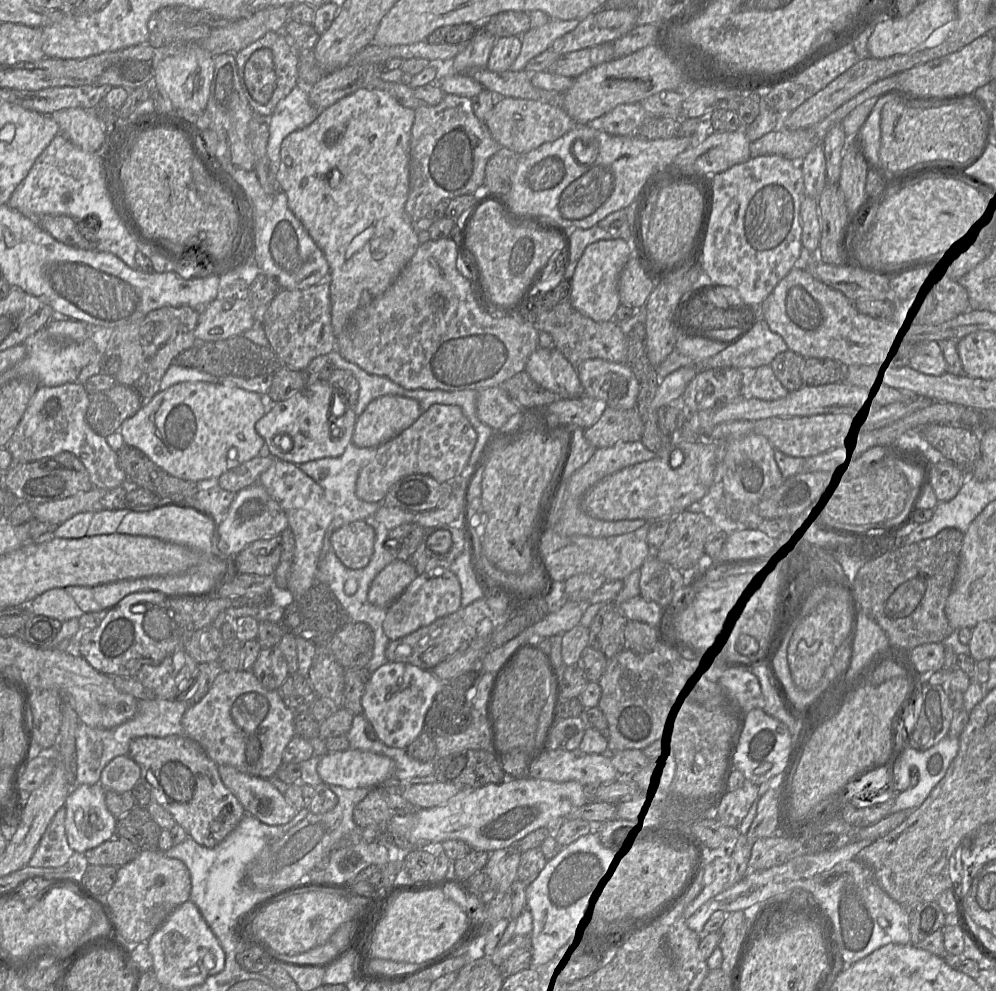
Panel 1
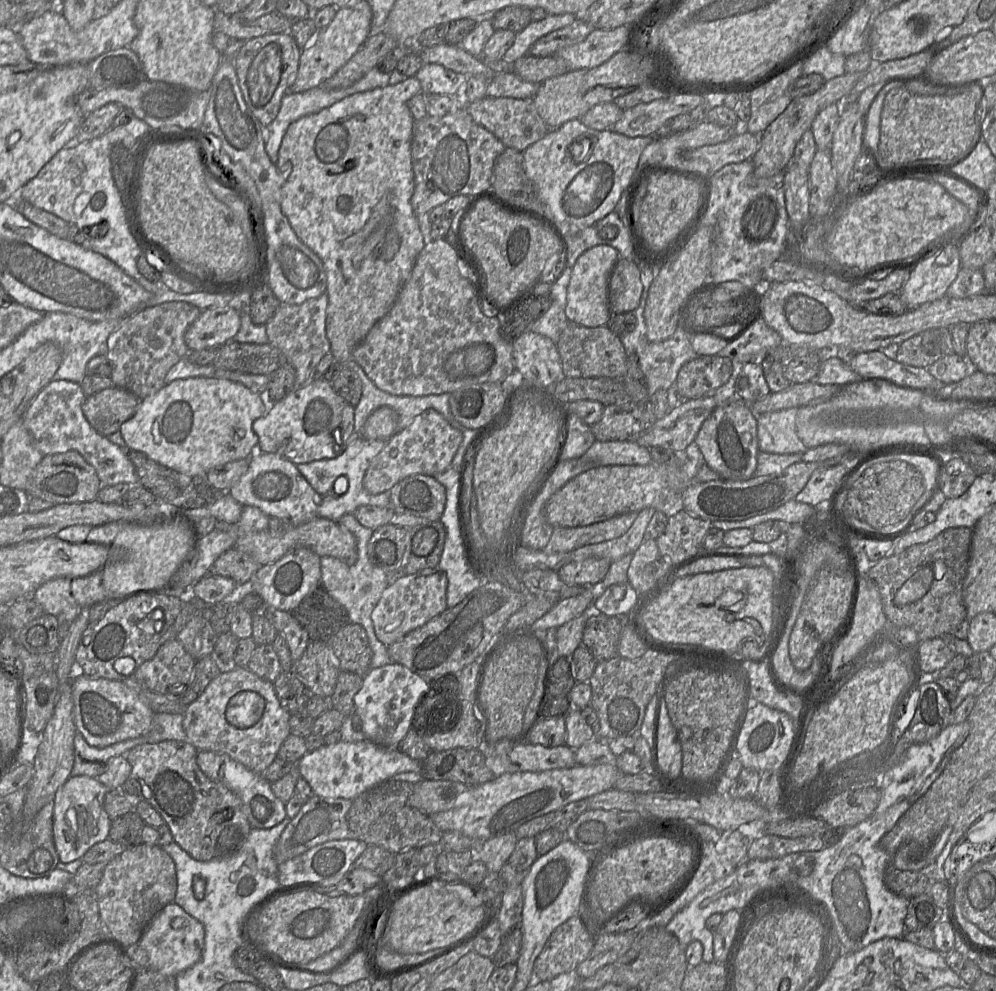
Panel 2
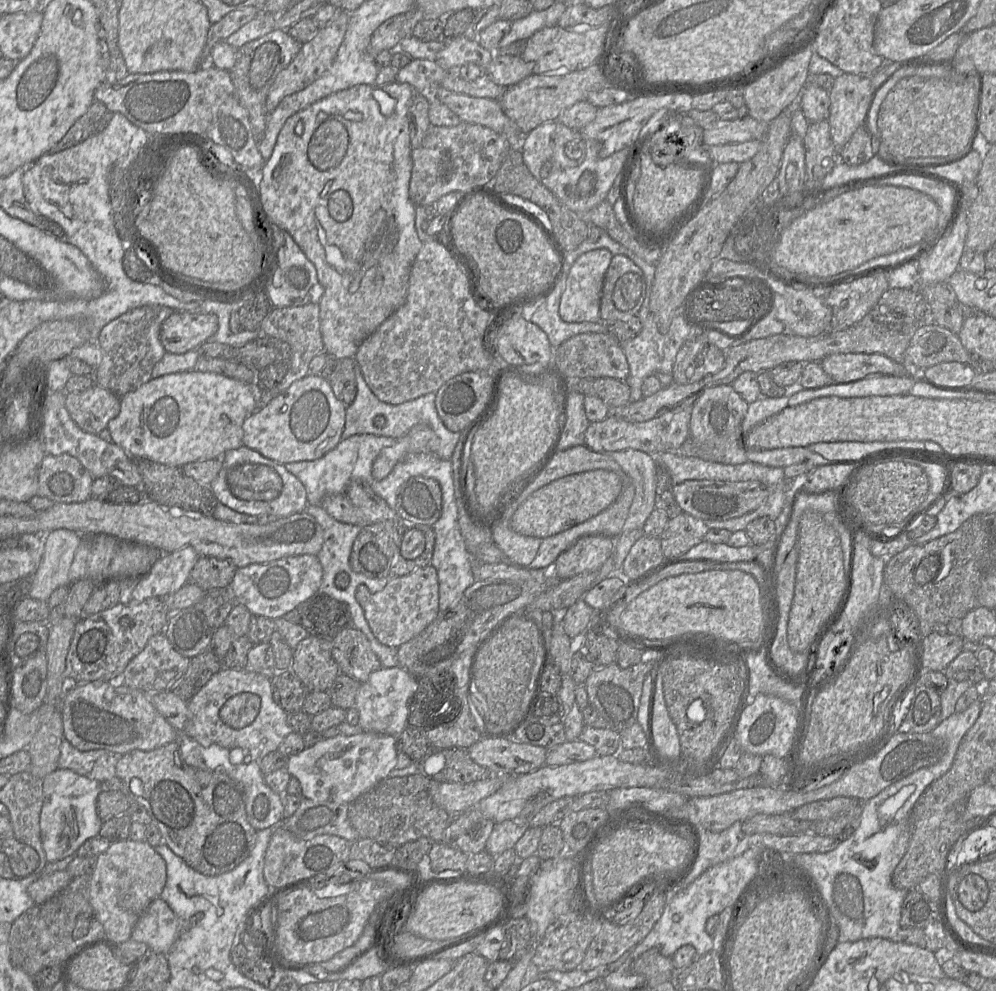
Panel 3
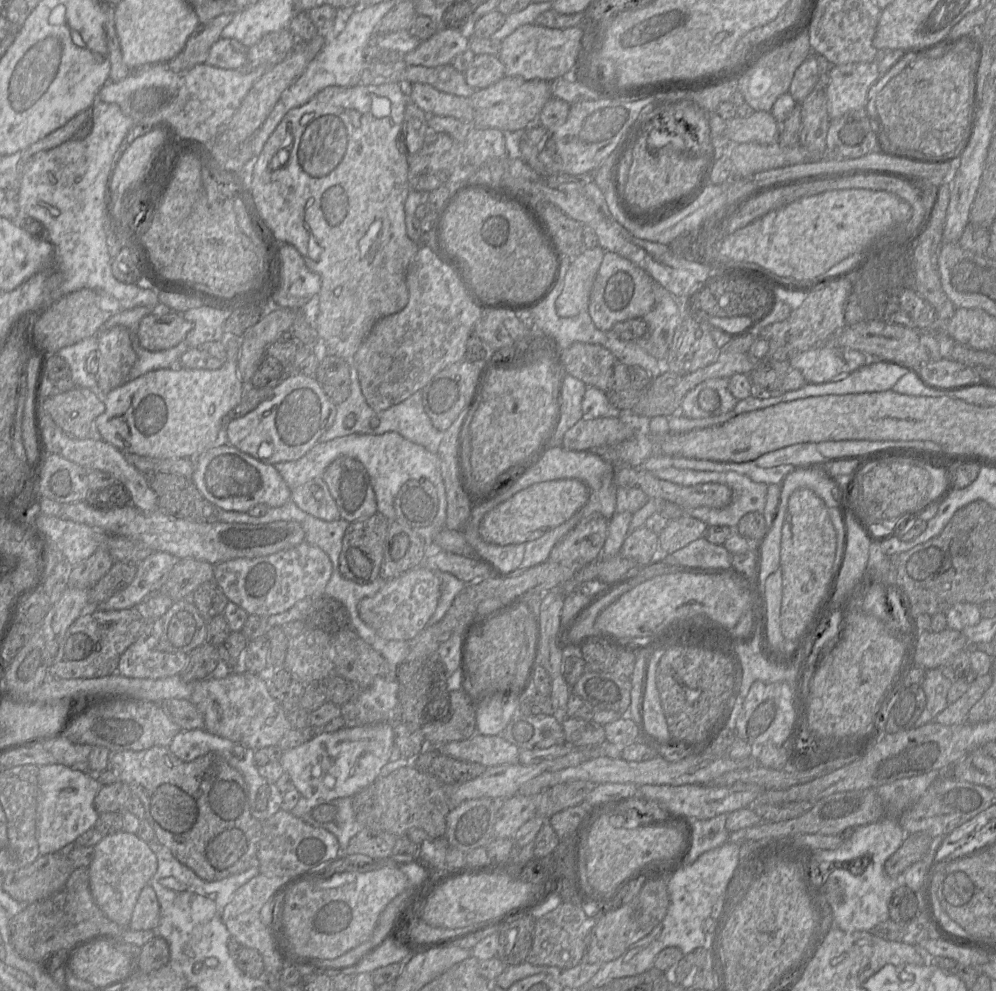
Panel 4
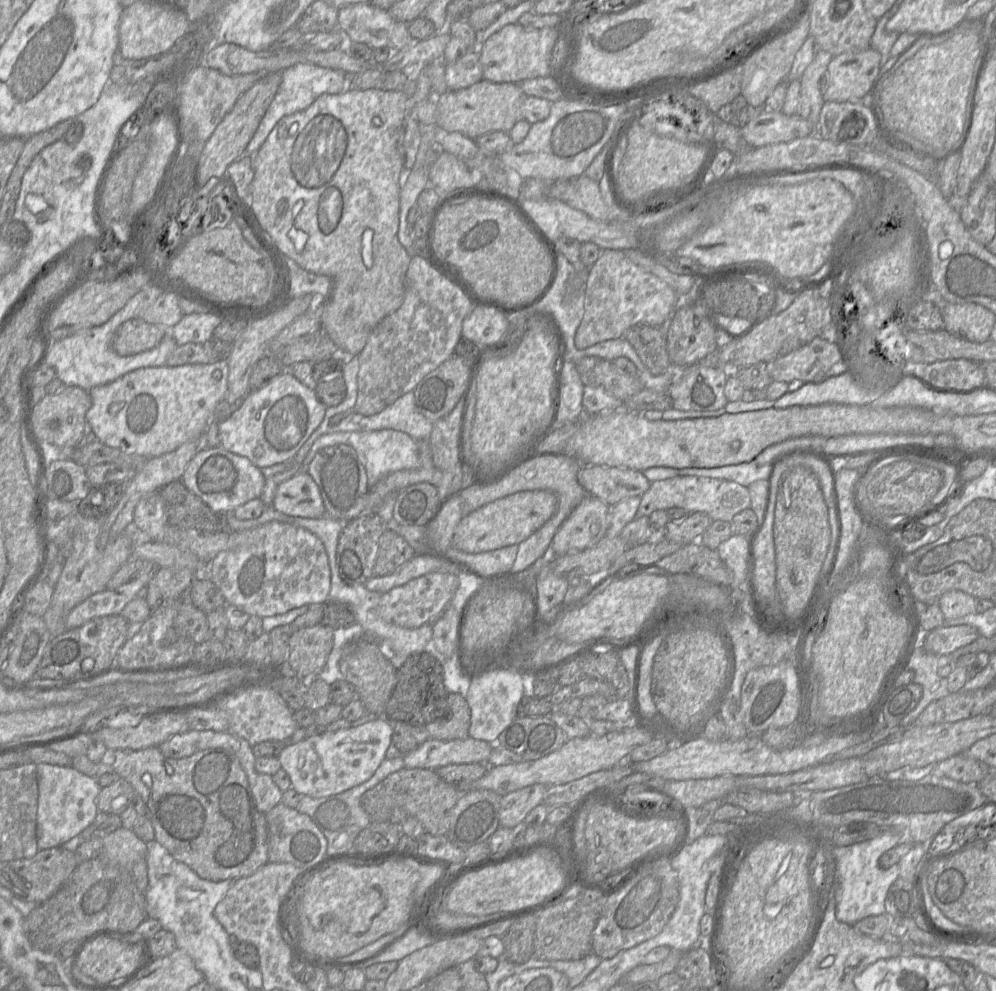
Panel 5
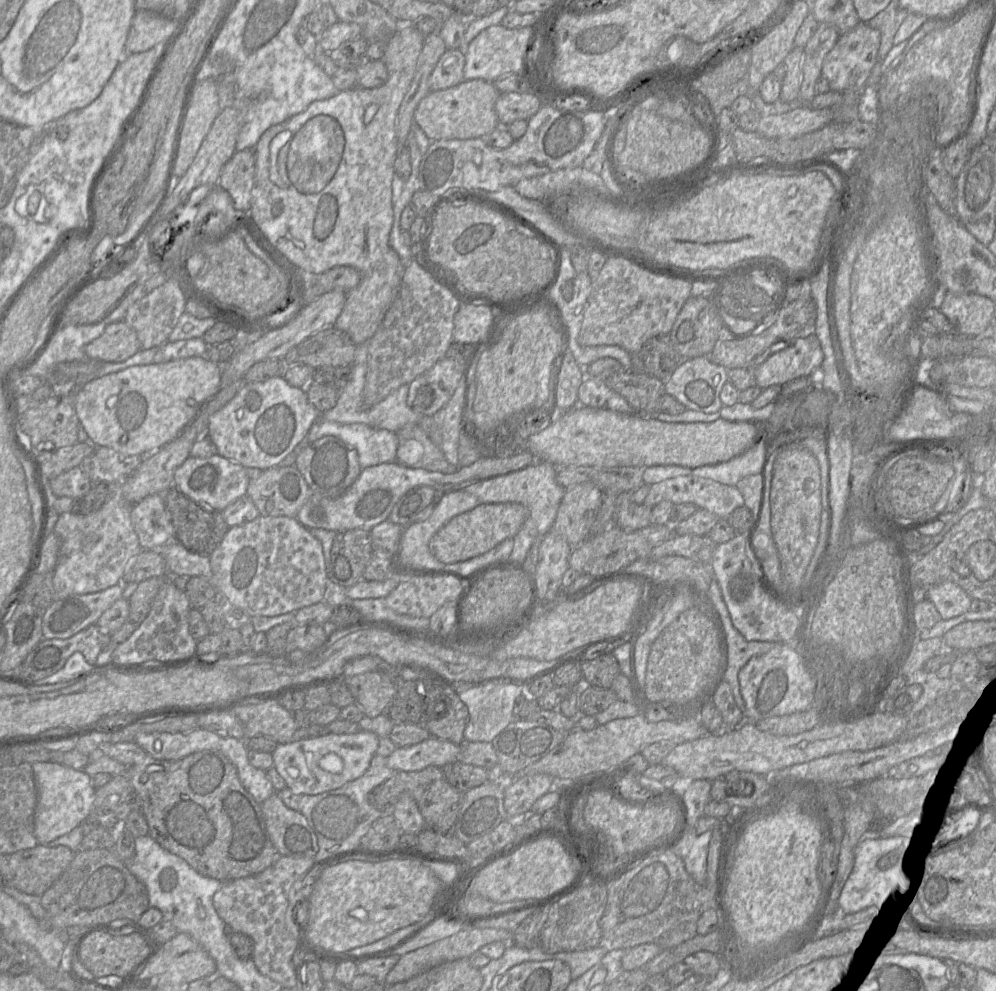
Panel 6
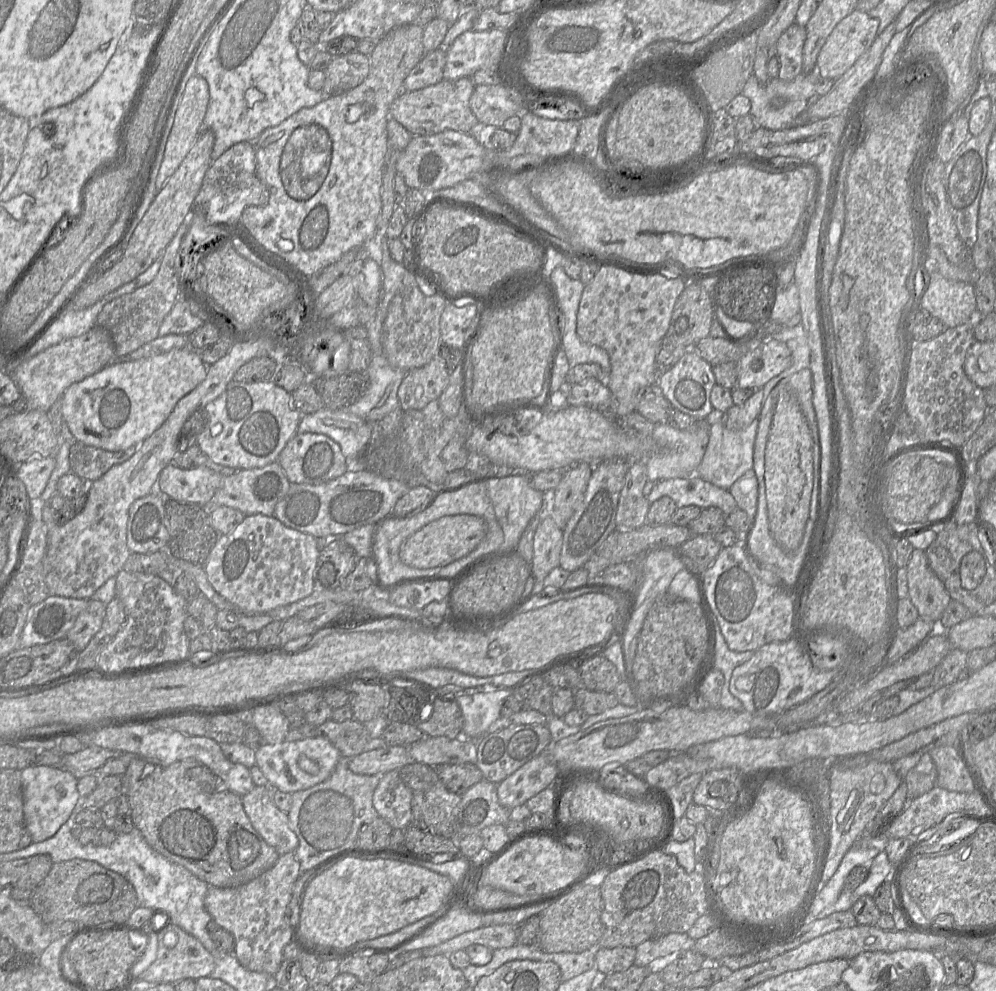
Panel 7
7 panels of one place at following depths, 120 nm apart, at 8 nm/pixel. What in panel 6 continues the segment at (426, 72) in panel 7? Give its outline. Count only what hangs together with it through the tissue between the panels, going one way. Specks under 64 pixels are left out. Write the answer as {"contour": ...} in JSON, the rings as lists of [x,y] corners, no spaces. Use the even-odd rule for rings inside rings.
{"contour":[[[447,49],[429,78],[431,91],[455,86],[464,81],[465,55],[459,49]]]}

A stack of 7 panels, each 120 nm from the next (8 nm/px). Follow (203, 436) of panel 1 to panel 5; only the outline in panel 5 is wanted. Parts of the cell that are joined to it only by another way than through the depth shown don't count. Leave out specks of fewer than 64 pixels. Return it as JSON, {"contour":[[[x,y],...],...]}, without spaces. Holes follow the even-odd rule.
{"contour":[[[227,360],[209,364],[174,367],[163,365],[136,369],[111,383],[95,386],[88,391],[92,406],[86,413],[86,421],[97,439],[109,447],[146,458],[161,456],[176,450],[186,442],[202,437],[216,414],[217,405],[226,395],[228,374]]]}

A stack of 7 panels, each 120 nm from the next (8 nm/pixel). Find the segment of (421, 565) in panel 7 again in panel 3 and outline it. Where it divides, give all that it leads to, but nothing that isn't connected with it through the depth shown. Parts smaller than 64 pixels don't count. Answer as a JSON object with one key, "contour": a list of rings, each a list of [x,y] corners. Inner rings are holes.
{"contour":[[[608,470],[568,475],[534,491],[511,512],[509,525],[518,534],[544,539],[596,516],[617,499],[622,489],[621,478]]]}

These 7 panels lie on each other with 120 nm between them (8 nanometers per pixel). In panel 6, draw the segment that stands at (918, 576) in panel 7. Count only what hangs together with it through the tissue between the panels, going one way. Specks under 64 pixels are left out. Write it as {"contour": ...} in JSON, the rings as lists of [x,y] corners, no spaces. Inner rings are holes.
{"contour":[[[944,581],[927,587],[924,597],[935,606],[943,620],[969,611],[972,598],[956,583]]]}

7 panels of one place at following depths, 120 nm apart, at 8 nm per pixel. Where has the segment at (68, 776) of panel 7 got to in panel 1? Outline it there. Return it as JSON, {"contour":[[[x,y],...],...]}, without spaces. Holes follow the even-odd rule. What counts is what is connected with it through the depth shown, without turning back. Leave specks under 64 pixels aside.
{"contour":[[[81,784],[73,787],[66,798],[65,832],[69,847],[74,853],[85,853],[115,837],[115,817],[105,804],[105,789],[99,784],[89,786]]]}

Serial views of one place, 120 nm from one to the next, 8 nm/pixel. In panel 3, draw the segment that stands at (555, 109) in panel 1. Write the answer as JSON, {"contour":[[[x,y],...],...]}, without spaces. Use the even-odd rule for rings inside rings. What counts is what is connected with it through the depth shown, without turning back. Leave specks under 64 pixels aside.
{"contour":[[[440,88],[437,90],[437,98],[459,116],[462,122],[490,128],[504,136],[511,149],[522,152],[522,140],[527,133],[523,133],[504,113],[498,100],[442,91]]]}

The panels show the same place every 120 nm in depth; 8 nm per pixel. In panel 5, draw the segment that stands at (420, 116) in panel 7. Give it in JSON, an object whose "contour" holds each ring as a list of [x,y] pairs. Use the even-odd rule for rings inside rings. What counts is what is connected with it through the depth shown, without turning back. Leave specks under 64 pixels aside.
{"contour":[[[486,80],[463,89],[450,91],[437,95],[437,121],[436,124],[449,132],[459,132],[472,139],[492,131],[508,132],[515,123],[521,119],[521,102],[524,95],[519,84],[495,83]]]}

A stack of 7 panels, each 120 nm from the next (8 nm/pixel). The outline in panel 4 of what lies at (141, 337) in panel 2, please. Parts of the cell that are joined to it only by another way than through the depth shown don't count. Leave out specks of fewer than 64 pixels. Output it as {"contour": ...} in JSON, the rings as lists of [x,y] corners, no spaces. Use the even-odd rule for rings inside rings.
{"contour":[[[115,326],[102,331],[96,359],[96,379],[103,393],[129,382],[128,375],[137,361],[129,330],[123,326]]]}

